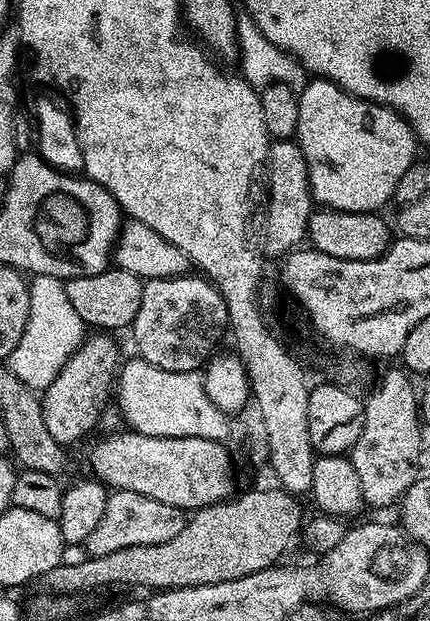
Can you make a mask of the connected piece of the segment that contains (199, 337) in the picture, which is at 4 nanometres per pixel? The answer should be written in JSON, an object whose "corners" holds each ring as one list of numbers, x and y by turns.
{"corners":[[202,275,191,276,143,282,141,308,133,326,136,350,138,356,165,371,202,370,229,329,227,303,218,289]]}

